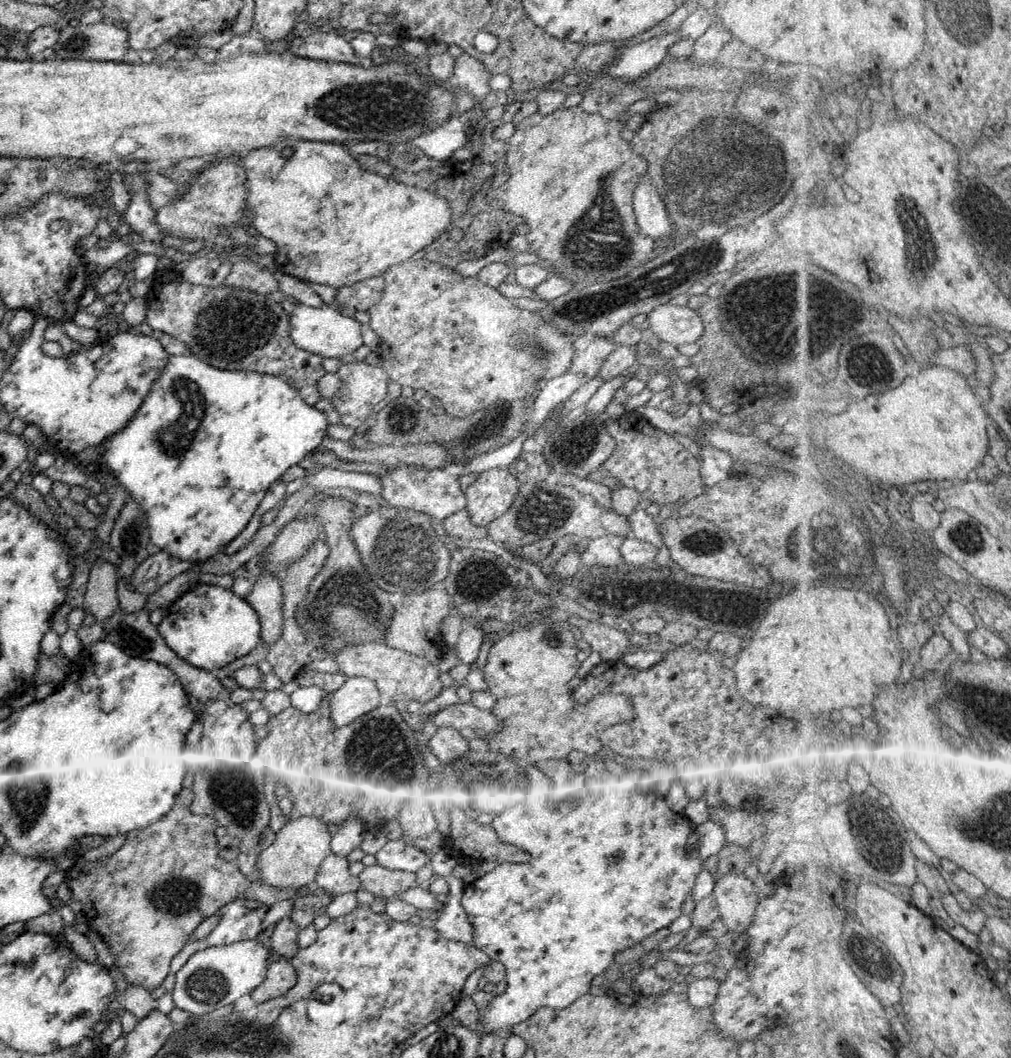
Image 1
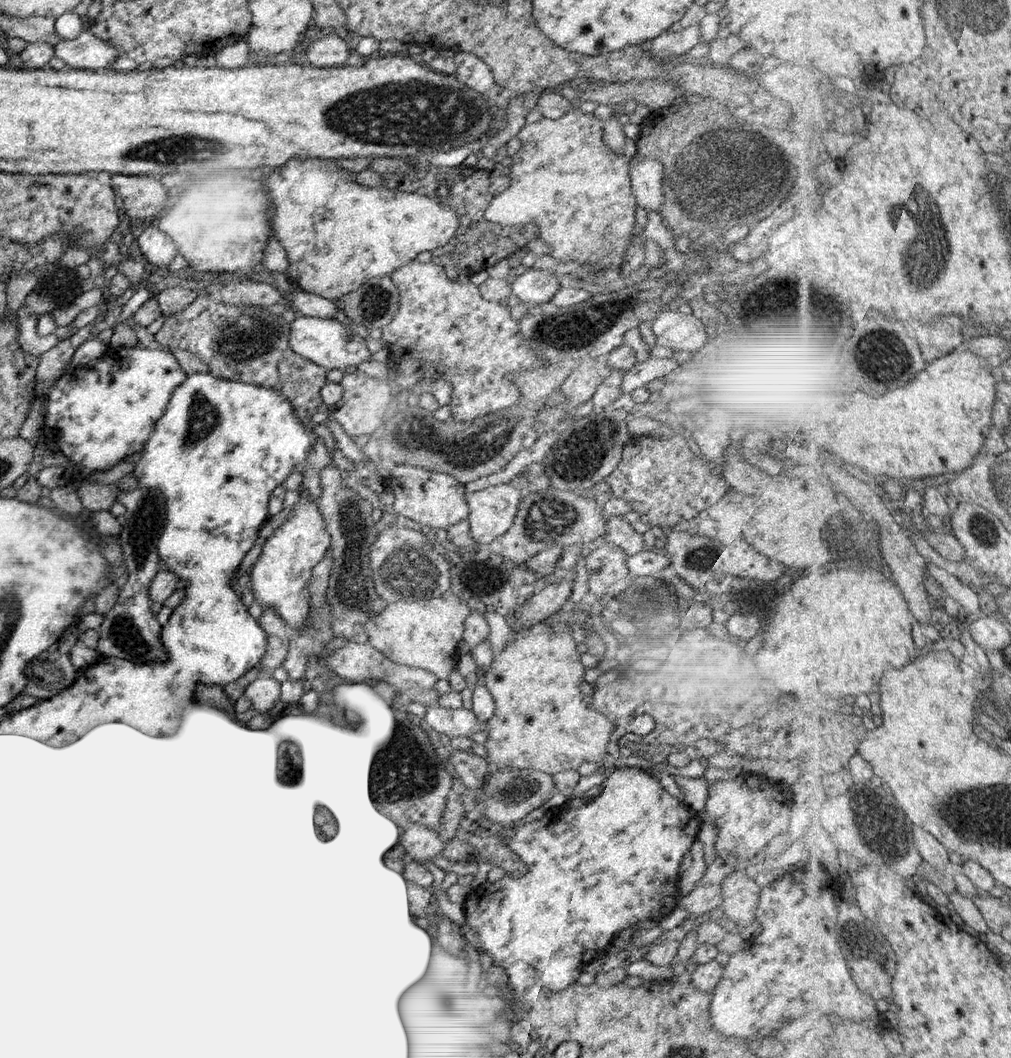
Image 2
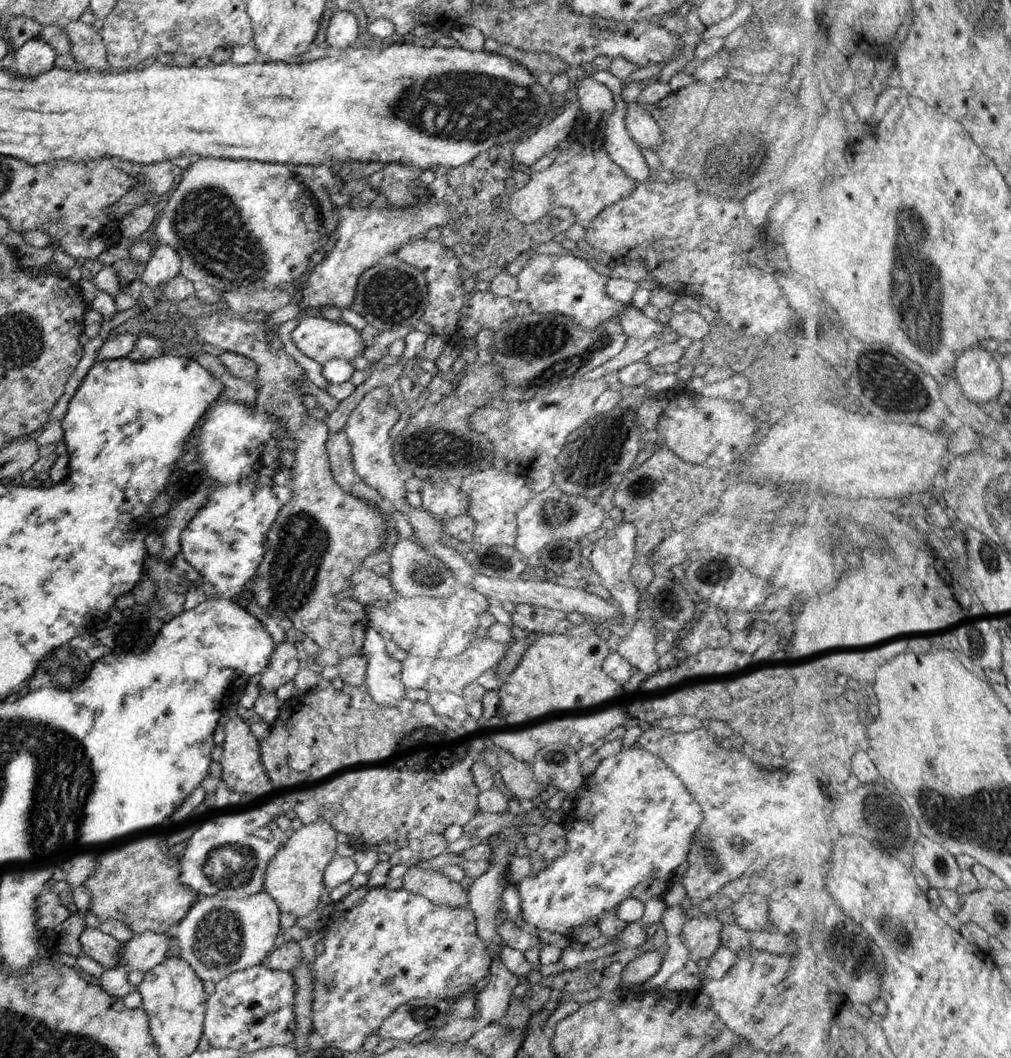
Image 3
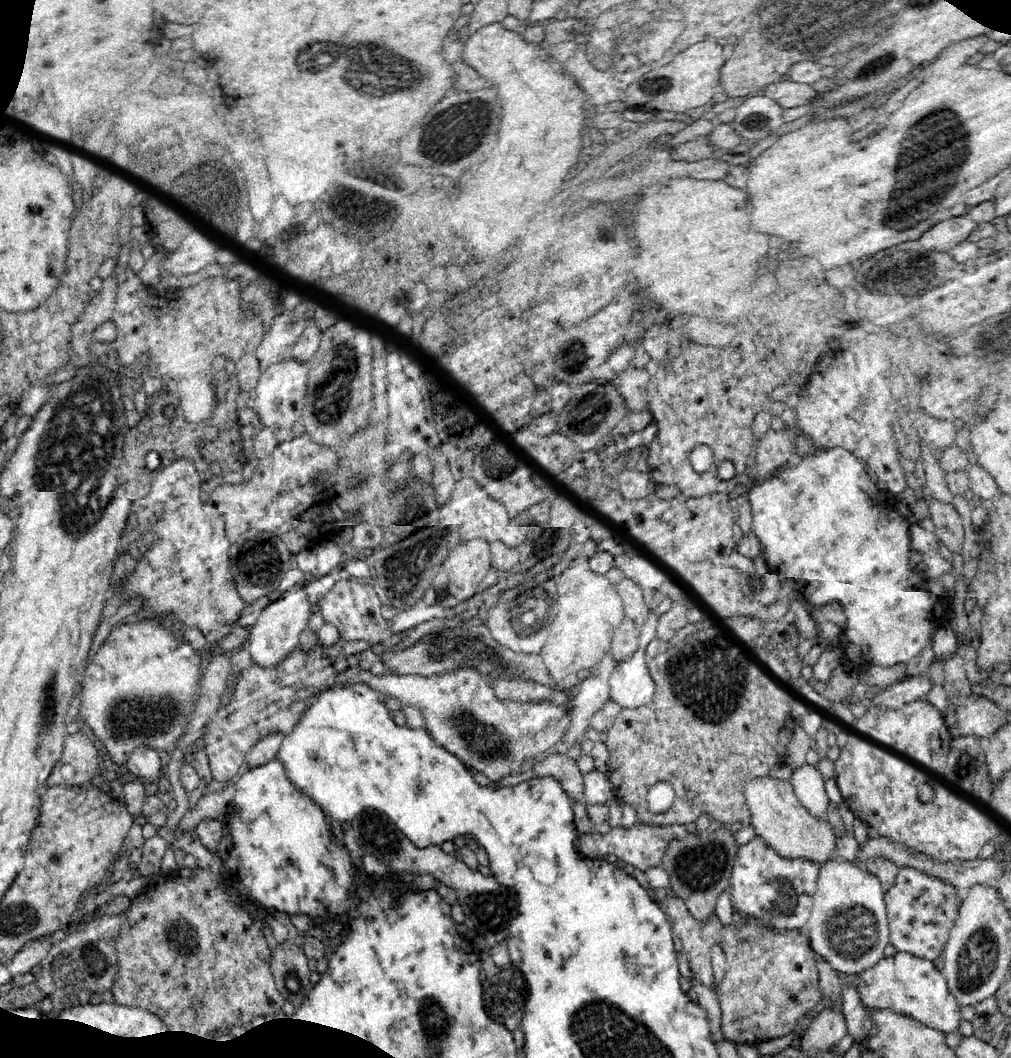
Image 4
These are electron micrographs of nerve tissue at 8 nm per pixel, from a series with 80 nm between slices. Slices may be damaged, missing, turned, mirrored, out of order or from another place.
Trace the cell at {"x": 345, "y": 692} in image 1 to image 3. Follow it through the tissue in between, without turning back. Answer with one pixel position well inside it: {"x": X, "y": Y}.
{"x": 383, "y": 682}

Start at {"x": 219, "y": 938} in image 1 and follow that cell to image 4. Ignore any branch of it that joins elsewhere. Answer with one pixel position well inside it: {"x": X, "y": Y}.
{"x": 778, "y": 892}

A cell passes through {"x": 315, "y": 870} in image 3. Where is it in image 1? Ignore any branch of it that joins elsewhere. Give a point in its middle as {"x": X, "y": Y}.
{"x": 291, "y": 862}

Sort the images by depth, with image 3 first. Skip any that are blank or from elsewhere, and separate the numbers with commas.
3, 4, 2, 1

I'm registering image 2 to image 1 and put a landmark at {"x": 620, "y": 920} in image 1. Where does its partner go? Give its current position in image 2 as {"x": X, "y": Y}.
{"x": 620, "y": 910}

